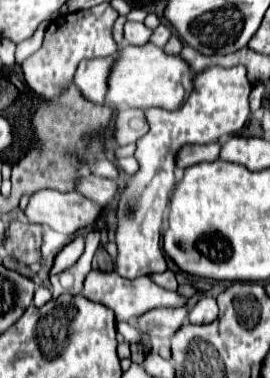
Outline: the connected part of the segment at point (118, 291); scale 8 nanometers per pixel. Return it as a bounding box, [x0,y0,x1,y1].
[83,270,189,344]

